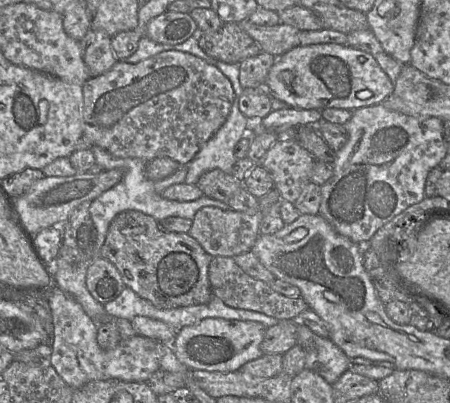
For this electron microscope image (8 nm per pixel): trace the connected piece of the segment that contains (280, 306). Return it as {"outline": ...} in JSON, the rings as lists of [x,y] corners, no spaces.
{"outline":[[[213,257],[208,268],[208,278],[213,296],[232,308],[260,312],[278,320],[299,320],[300,314],[309,308],[301,296],[296,298],[282,295],[268,283],[251,277],[232,257]]]}

